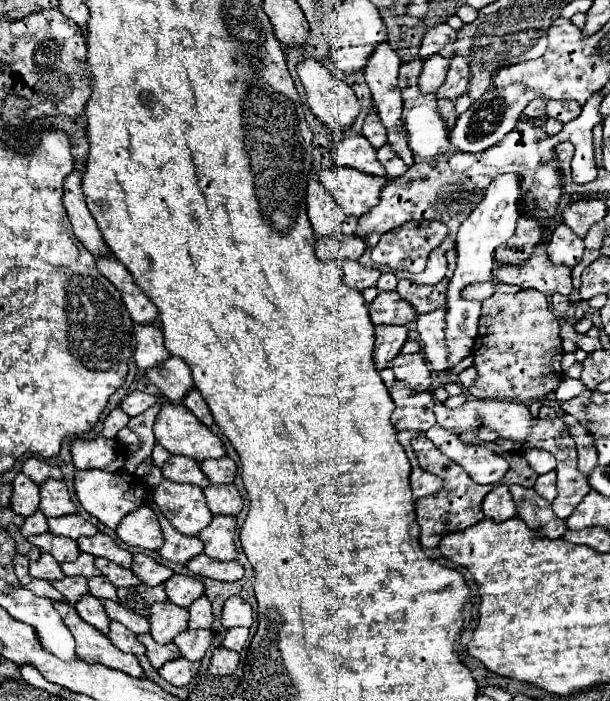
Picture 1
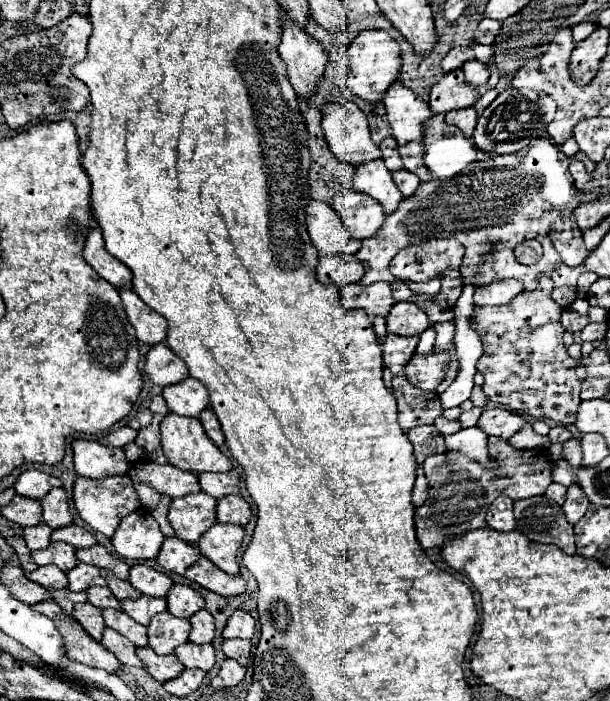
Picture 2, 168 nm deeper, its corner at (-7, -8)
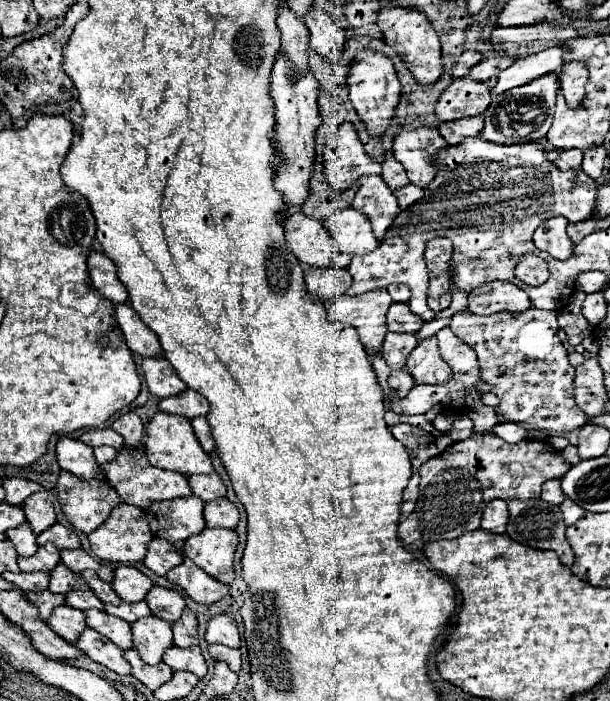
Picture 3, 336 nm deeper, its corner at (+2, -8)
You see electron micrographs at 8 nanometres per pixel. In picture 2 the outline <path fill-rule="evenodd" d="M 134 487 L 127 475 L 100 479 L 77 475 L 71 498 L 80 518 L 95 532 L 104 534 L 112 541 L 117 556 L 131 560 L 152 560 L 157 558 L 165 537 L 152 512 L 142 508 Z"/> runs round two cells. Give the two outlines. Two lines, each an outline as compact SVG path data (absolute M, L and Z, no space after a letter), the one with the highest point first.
M77 475L76 479L74 479L71 498L80 518L95 532L110 538L116 532L123 518L142 507L134 487L132 479L127 475L100 479Z
M141 507L123 518L109 539L120 558L152 560L157 558L165 537L152 512Z

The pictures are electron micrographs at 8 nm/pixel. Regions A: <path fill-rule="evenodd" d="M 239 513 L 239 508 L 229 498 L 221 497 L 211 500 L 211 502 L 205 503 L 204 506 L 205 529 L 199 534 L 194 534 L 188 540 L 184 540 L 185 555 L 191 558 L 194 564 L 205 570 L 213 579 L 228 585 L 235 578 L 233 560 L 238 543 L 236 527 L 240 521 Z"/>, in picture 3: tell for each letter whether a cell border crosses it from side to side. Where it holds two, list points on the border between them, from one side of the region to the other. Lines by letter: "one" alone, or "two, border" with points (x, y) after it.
A: two, border (206, 527), (221, 527), (235, 529)

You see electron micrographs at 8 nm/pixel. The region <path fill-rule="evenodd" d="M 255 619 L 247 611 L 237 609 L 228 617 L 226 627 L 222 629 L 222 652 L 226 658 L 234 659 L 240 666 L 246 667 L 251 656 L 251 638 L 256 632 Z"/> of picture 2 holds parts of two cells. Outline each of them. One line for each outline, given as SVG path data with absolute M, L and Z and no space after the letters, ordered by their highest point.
M237 609L232 616L228 617L226 627L222 629L223 639L251 640L256 632L255 619L247 611Z
M223 639L222 652L226 658L234 659L240 666L246 667L251 656L251 640L244 639Z

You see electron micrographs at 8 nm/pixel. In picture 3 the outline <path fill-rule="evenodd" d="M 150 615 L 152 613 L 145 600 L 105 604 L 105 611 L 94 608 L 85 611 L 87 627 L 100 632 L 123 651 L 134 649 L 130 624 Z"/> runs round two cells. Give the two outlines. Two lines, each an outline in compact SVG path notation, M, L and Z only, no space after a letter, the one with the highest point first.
M145 600L139 602L122 602L118 605L105 604L105 612L115 617L126 620L127 623L133 624L139 618L152 615L149 605Z
M94 608L85 611L85 617L87 627L97 630L103 634L103 637L109 638L121 650L134 649L131 625L126 620Z

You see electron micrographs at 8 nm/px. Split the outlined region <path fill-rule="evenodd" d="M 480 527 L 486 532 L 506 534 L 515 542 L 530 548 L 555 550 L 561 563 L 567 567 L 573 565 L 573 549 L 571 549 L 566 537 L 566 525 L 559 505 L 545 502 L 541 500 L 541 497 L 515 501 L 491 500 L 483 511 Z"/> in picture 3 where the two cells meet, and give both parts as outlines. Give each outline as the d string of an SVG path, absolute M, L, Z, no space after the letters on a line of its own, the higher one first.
M540 498L508 501L509 519L506 526L506 535L519 544L538 550L555 550L561 563L571 567L574 562L573 549L566 537L566 525L559 509Z
M494 499L487 503L483 511L480 527L486 532L506 534L508 514L508 501Z

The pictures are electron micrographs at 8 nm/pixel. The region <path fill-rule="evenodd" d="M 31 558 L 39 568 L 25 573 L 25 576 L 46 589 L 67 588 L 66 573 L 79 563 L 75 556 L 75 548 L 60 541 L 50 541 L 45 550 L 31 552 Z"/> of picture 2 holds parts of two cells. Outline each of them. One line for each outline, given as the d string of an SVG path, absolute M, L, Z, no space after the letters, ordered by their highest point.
M50 541L45 550L31 552L31 558L38 567L52 564L64 573L72 570L74 565L79 563L75 556L75 548L60 541Z
M52 564L36 568L36 570L30 573L25 573L25 576L31 582L35 582L36 585L42 586L46 589L64 589L67 588L68 584L66 573Z

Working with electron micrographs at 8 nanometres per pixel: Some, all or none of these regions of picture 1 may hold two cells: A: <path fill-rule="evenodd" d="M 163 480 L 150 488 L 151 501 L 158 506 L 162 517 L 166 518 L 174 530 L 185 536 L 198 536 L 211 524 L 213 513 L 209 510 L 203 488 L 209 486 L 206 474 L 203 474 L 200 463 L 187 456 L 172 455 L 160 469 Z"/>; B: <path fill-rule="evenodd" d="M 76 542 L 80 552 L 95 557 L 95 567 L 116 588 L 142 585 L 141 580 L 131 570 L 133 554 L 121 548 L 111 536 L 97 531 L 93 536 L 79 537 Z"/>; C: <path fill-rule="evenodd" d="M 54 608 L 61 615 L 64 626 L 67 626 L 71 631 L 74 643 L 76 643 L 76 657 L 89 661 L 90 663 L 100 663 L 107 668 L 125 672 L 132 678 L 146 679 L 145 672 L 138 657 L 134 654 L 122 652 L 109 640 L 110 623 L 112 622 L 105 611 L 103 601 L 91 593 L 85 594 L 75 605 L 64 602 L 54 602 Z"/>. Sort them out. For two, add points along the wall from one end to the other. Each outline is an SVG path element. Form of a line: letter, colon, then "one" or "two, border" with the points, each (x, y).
A: two, border (164, 479), (196, 484), (201, 489)
B: two, border (95, 557), (107, 557), (113, 562), (130, 569)
C: two, border (74, 605), (74, 609), (82, 619), (107, 635)

